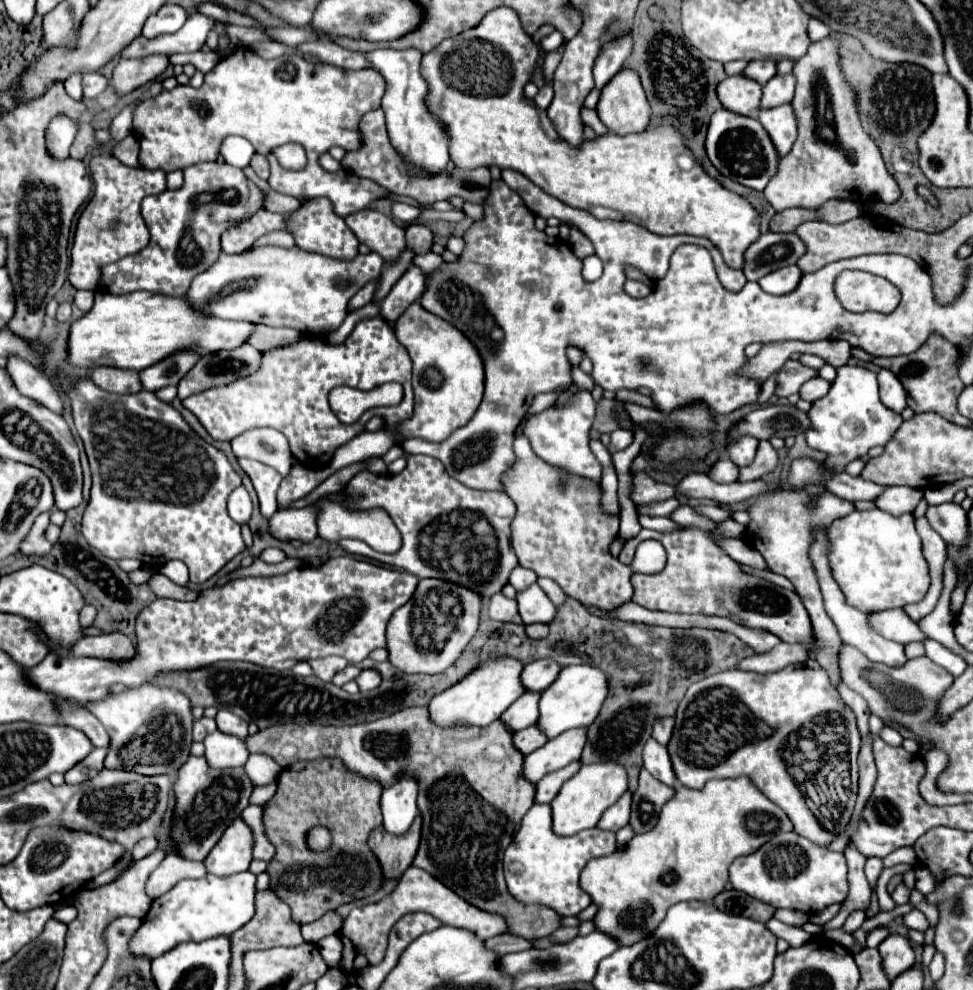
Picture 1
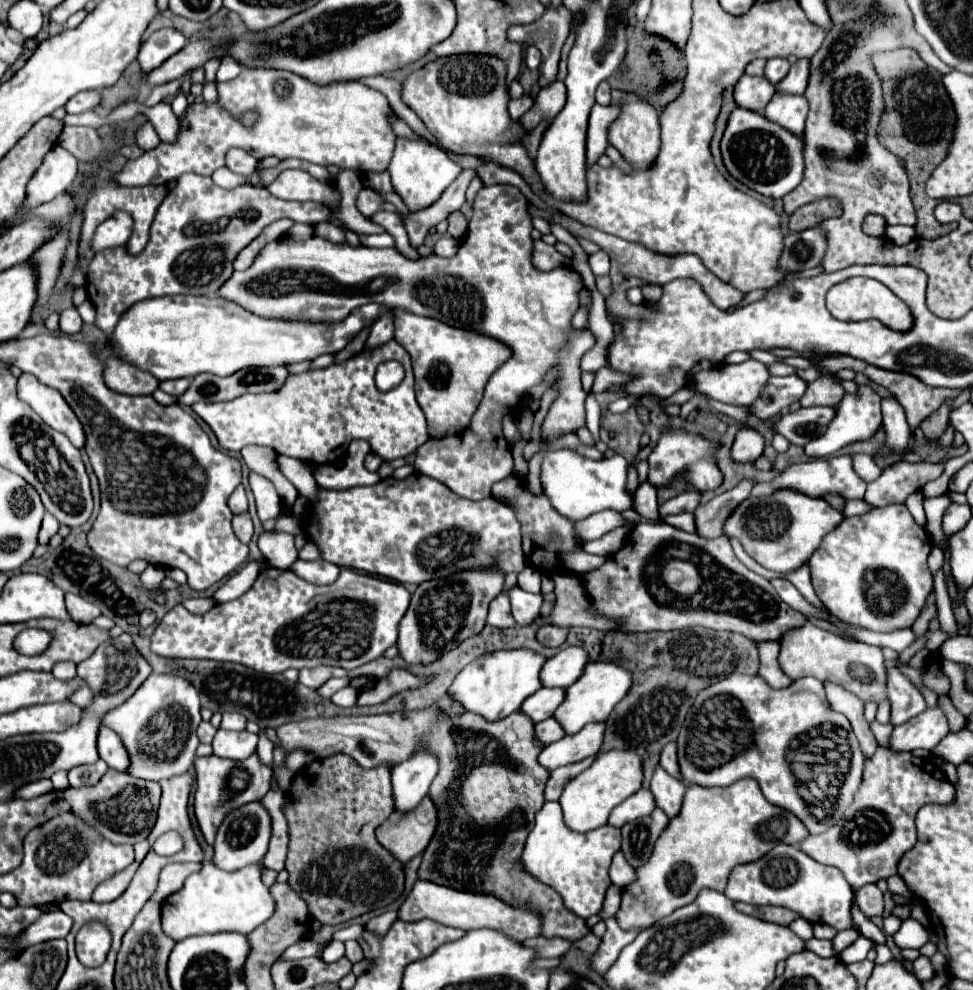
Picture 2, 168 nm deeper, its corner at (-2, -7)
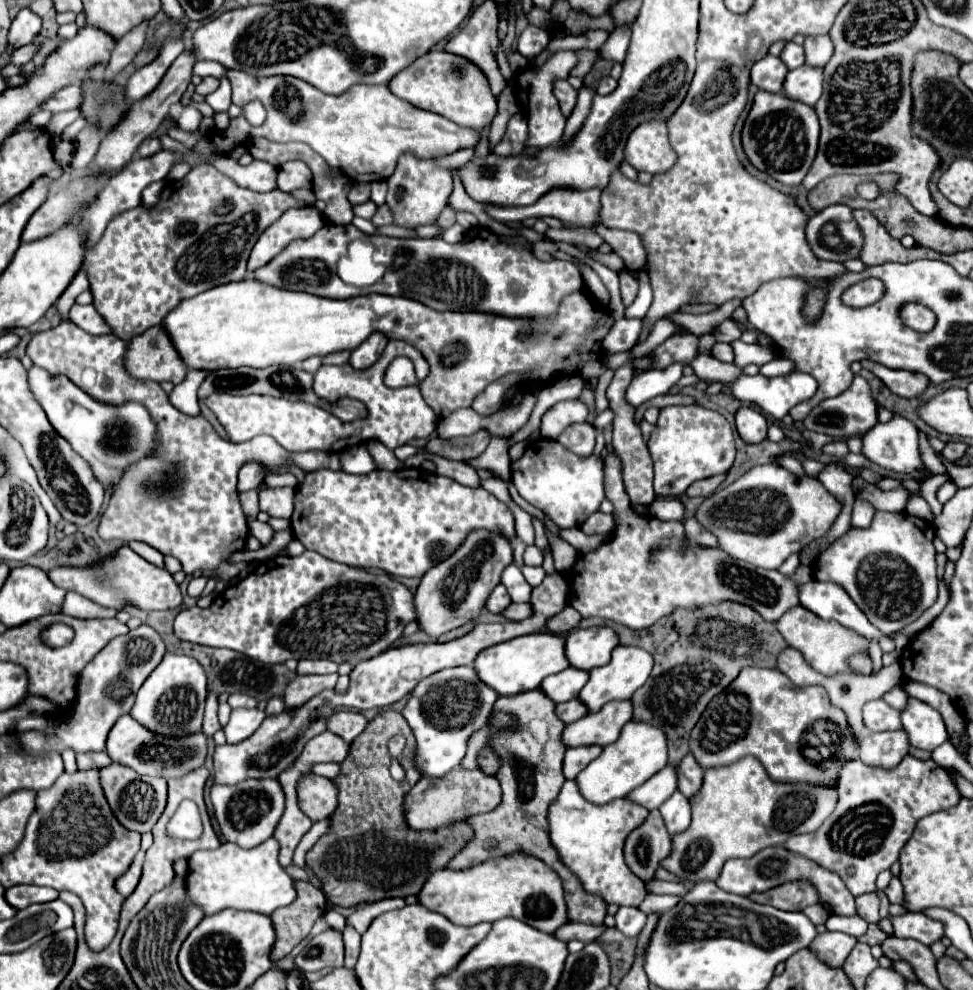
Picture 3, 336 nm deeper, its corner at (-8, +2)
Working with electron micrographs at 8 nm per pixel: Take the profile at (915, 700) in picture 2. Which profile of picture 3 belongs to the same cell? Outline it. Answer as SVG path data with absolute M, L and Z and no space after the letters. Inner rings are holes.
M907 698L907 706L901 710L901 722L909 734L911 746L931 752L947 740L947 730L941 714L917 698Z

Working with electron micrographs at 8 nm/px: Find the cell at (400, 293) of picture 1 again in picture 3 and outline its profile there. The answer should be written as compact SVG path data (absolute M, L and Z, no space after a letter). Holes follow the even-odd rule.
M373 332L361 346L357 346L351 352L351 360L349 360L351 366L357 368L357 370L369 368L381 356L385 344L387 344L387 336L383 332Z

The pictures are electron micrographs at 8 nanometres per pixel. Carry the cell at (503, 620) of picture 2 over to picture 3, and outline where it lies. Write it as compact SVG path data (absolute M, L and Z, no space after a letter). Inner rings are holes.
M499 584L499 586L491 592L485 608L487 608L489 612L493 612L493 614L501 614L509 604L511 604L511 598L507 596L507 590L503 588L503 584Z

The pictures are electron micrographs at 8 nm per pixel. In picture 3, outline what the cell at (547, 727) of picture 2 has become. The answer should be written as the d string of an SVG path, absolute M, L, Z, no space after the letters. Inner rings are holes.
M571 700L571 702L557 704L555 706L555 714L563 724L571 724L571 722L583 718L587 714L587 708L579 700Z

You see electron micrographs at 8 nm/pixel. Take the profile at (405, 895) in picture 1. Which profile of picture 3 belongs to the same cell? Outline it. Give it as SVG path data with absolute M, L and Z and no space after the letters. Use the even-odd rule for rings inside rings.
M523 854L487 860L469 870L433 872L417 898L421 906L439 912L453 924L461 926L495 922L513 916L541 932L555 932L555 928L567 922L567 906L563 900L559 876L539 858Z

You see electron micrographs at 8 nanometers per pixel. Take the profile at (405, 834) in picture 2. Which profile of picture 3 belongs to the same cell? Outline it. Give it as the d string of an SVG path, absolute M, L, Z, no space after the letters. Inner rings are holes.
M459 768L447 772L447 776L441 776L439 780L427 780L421 778L411 792L405 796L405 822L411 830L439 830L449 828L451 824L465 820L473 814L489 812L501 802L501 788L499 782L493 780L493 776L483 774L481 770L475 772L463 772Z

